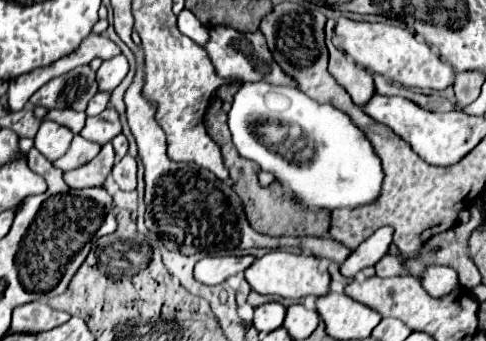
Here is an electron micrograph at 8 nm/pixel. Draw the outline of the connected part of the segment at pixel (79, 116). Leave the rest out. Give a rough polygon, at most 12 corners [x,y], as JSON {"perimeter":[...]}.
{"perimeter":[[53,109],[45,119],[79,133],[85,125],[85,113],[73,109]]}

